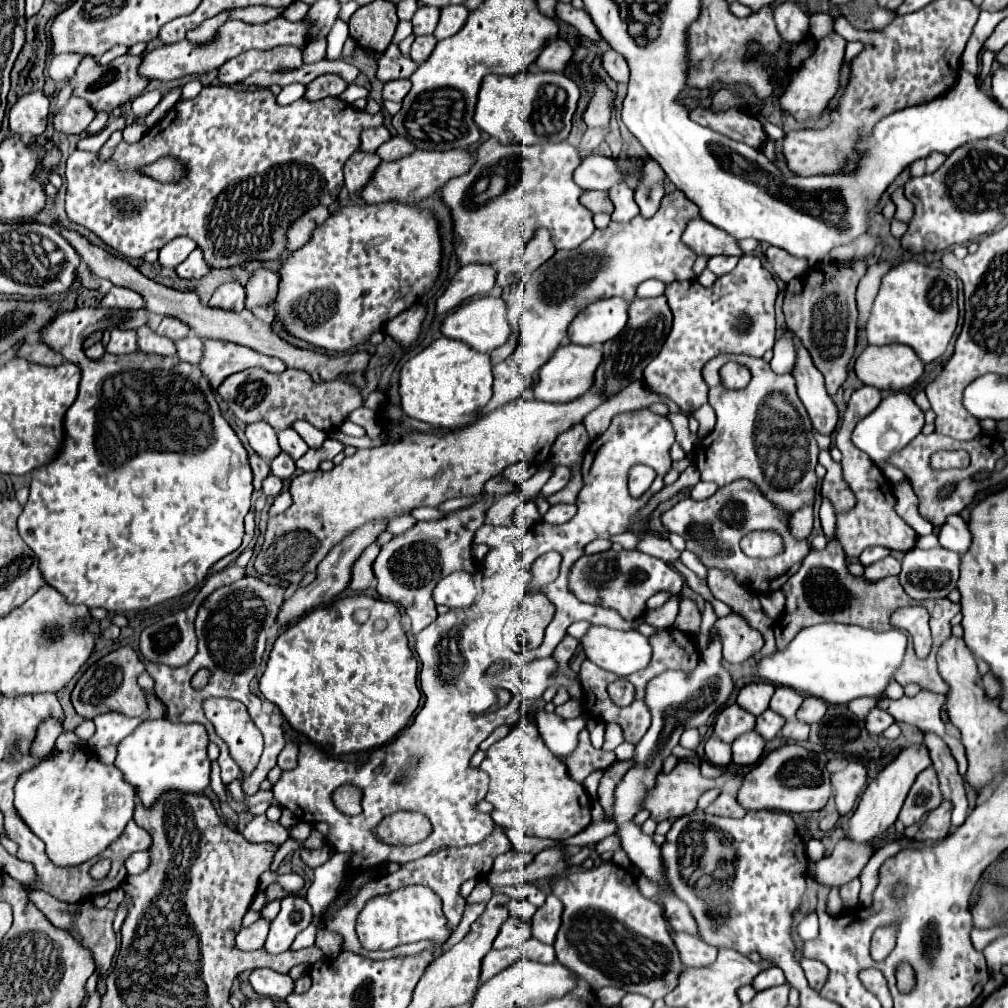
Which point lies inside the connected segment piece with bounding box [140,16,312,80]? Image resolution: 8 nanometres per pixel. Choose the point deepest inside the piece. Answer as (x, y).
(172, 61)

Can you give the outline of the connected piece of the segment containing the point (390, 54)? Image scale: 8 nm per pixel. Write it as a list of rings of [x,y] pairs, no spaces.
[[[388,48],[382,54],[382,58],[378,60],[378,78],[382,82],[410,78],[416,68],[418,68],[418,64],[412,62],[410,56],[402,56],[398,48]]]

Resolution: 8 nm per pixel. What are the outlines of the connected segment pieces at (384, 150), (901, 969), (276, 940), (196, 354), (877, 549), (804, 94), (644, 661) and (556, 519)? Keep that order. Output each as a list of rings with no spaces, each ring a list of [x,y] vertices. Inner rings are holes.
[[[392,136],[386,144],[382,144],[376,154],[382,158],[382,160],[398,160],[402,156],[408,156],[414,152],[414,144],[410,144],[410,140],[402,138],[402,136]]]
[[[902,962],[896,970],[896,982],[898,982],[898,990],[902,994],[908,994],[914,990],[916,984],[916,976],[914,976],[914,968],[910,968],[910,964]]]
[[[286,896],[280,902],[280,912],[270,924],[266,938],[266,952],[280,954],[290,948],[294,938],[312,922],[312,908],[302,896]]]
[[[190,334],[182,340],[176,342],[176,352],[178,352],[178,358],[182,362],[190,362],[190,364],[198,364],[200,358],[202,358],[202,340],[196,336],[196,334]]]
[[[874,546],[874,548],[866,548],[866,550],[860,554],[858,560],[860,560],[862,566],[870,566],[870,564],[874,564],[874,562],[886,558],[888,554],[890,554],[890,550],[882,548],[882,546]]]
[[[836,32],[818,40],[814,56],[810,56],[810,60],[806,60],[806,64],[802,68],[798,68],[798,72],[794,72],[790,86],[786,88],[786,92],[780,98],[780,106],[798,120],[806,120],[808,112],[814,112],[814,114],[822,112],[824,106],[828,104],[828,100],[838,90],[838,74],[840,74],[840,64],[844,60],[844,46],[846,46],[846,40],[842,36],[838,36]]]
[[[590,626],[580,644],[588,660],[620,678],[646,668],[652,656],[648,638],[634,630],[622,632],[614,628]]]
[[[558,504],[550,506],[550,510],[542,516],[542,520],[548,524],[564,524],[574,516],[574,512],[576,512],[574,504]]]

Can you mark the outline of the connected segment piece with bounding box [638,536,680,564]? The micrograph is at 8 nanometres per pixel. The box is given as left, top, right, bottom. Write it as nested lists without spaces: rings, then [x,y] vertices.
[[[646,536],[640,544],[638,544],[638,550],[642,552],[648,552],[650,556],[656,556],[656,558],[662,558],[664,562],[672,562],[672,560],[678,560],[680,552],[676,548],[672,548],[672,544],[668,540],[660,540],[660,538],[652,538],[652,536]]]

